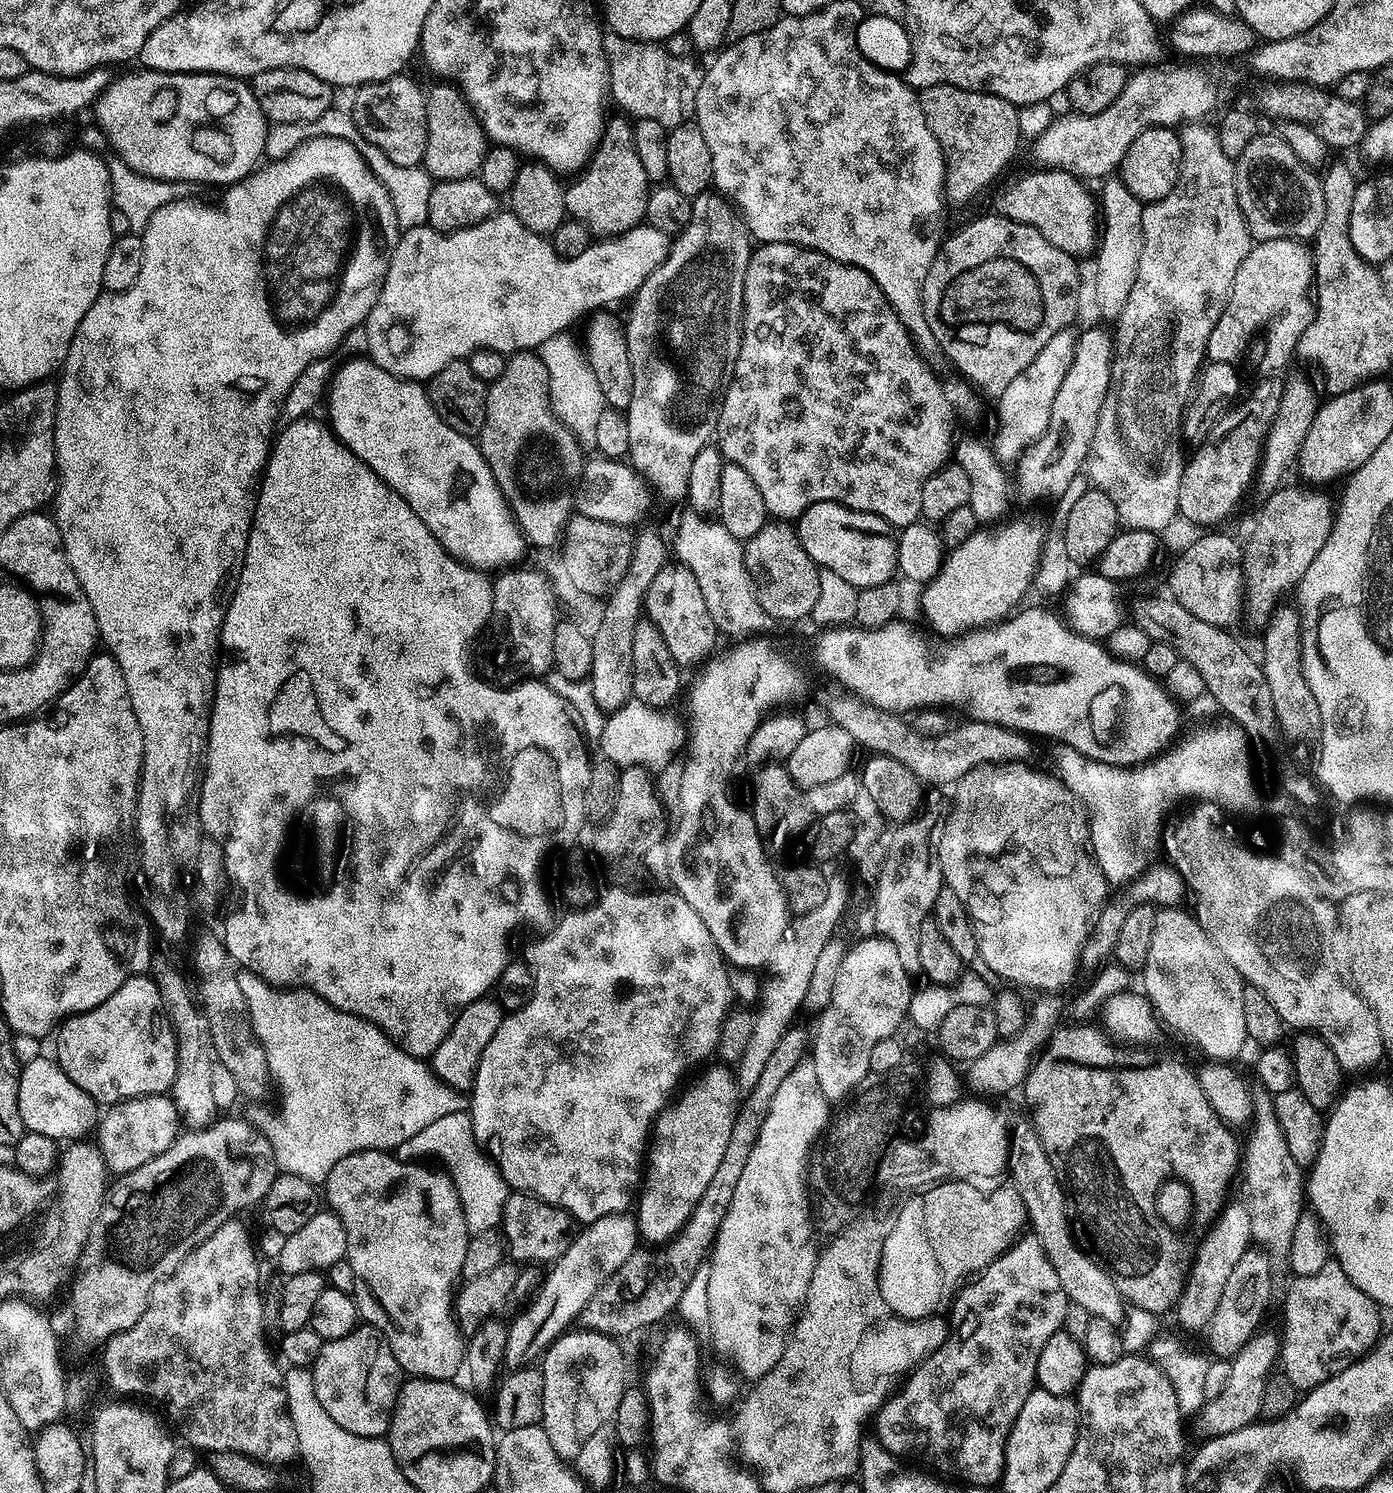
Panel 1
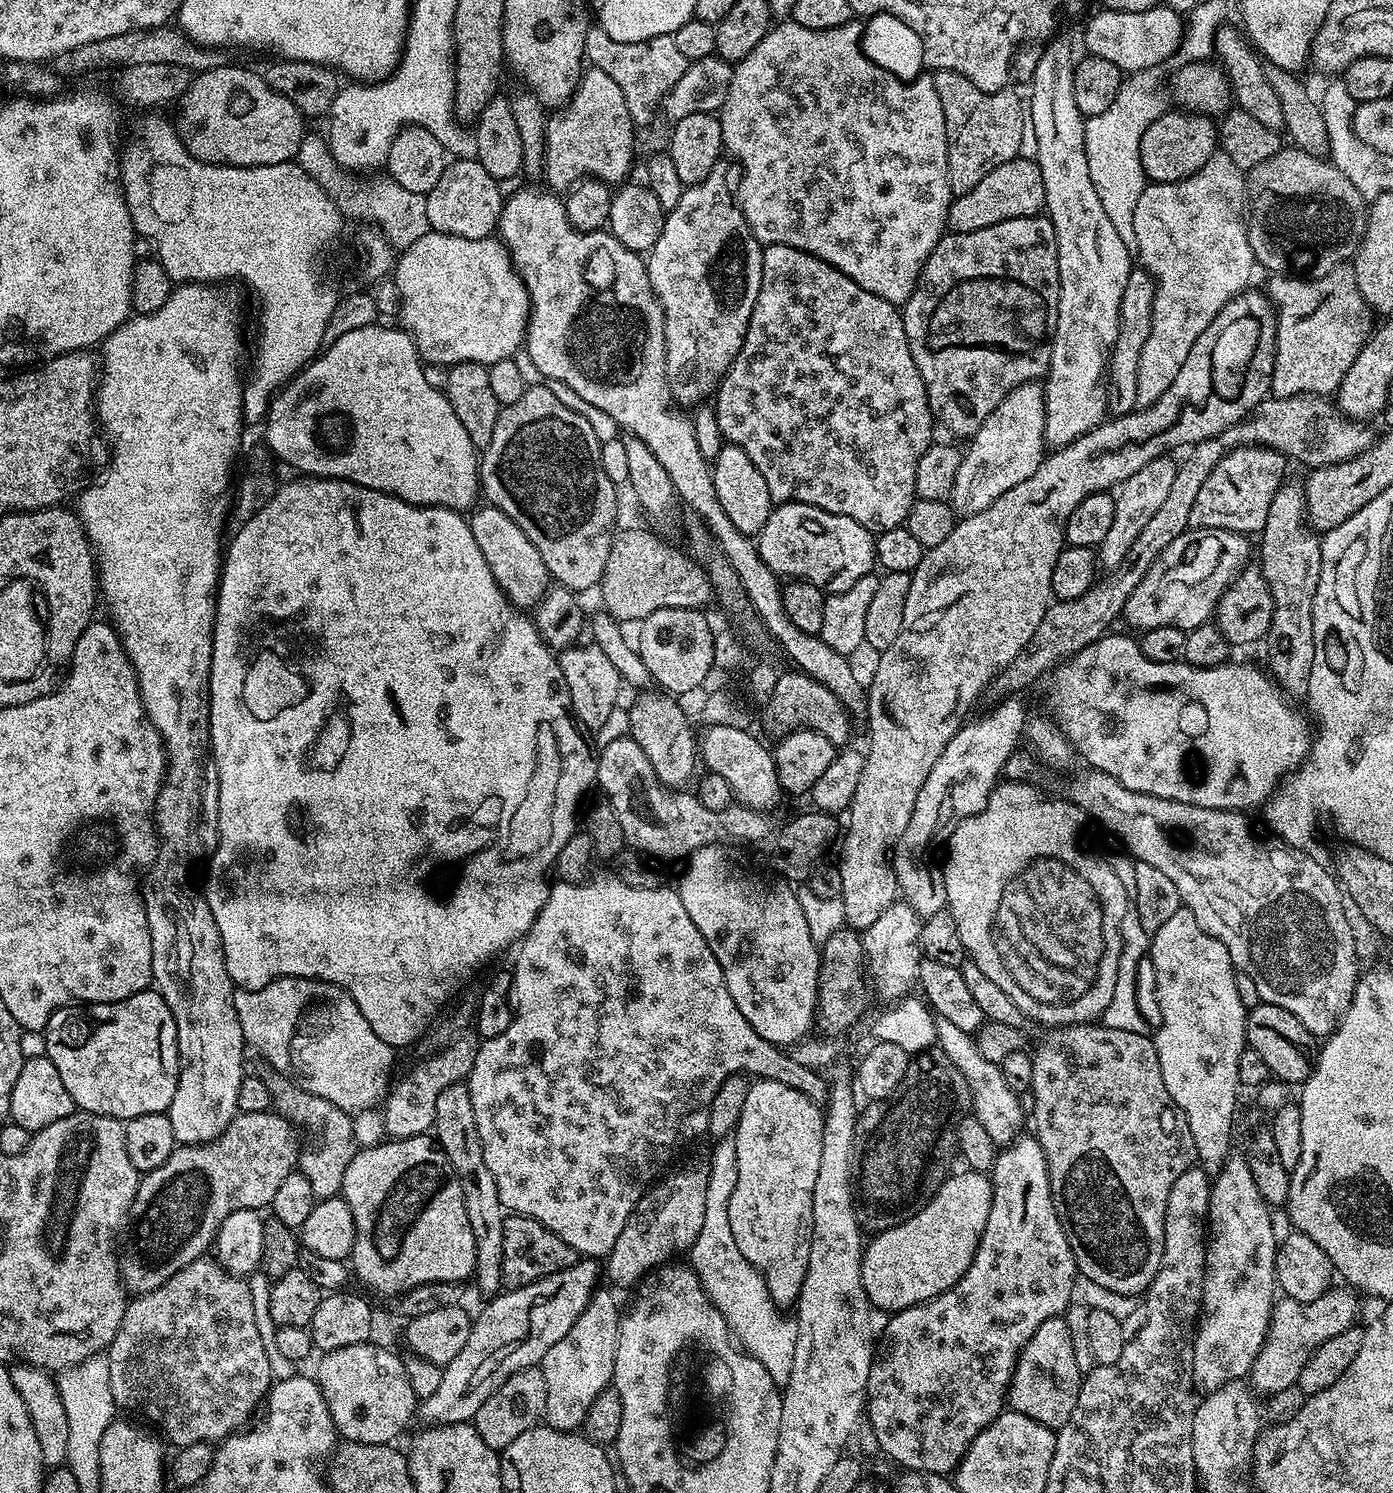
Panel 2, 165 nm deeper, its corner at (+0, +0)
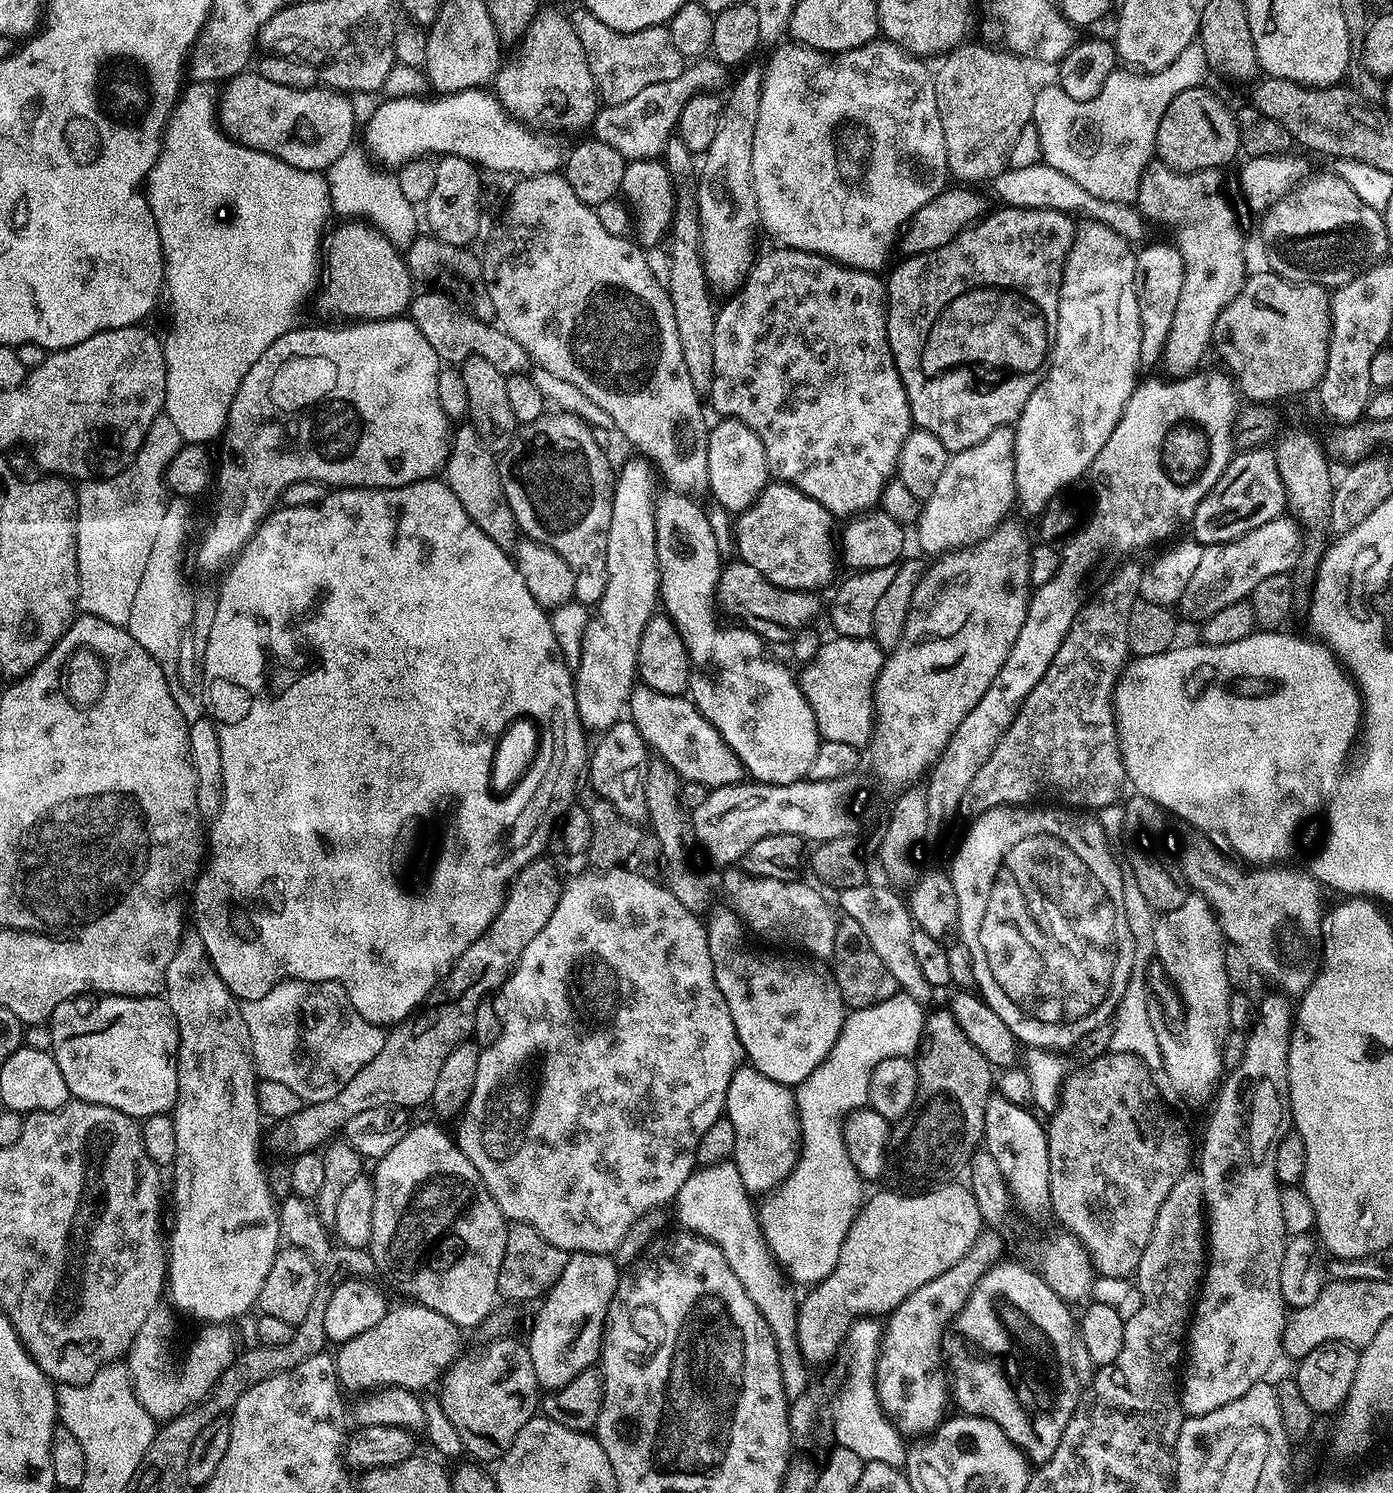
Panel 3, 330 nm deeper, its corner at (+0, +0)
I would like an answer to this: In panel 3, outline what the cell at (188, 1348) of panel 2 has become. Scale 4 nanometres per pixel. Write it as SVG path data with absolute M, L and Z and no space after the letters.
M159 1318L146 1321L136 1341L130 1345L126 1353L128 1376L132 1379L132 1389L138 1402L157 1422L172 1420L188 1412L208 1398L208 1393L216 1387L218 1378L236 1361L238 1355L238 1336L231 1332L227 1323L205 1323L204 1328L192 1340L184 1361L180 1364L180 1372L176 1372L176 1364L172 1361L172 1352L168 1347L172 1340L164 1329Z

